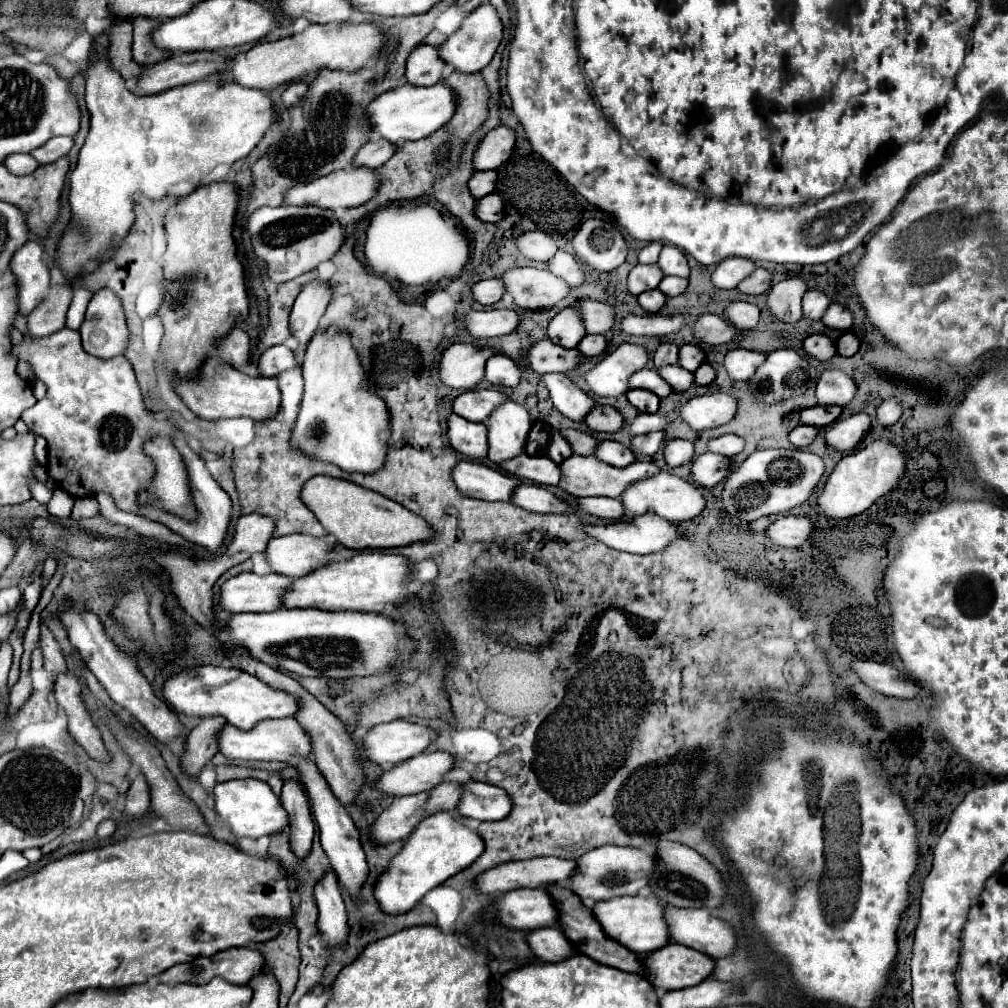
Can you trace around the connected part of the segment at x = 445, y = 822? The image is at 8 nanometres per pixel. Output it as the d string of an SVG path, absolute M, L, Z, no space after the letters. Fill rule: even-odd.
M448 811L434 813L414 829L402 851L392 859L388 871L378 879L374 895L384 913L390 915L406 913L414 905L418 905L430 889L438 887L448 877L472 865L472 861L476 861L482 853L484 853L482 837L474 829L466 827L466 823L458 815Z

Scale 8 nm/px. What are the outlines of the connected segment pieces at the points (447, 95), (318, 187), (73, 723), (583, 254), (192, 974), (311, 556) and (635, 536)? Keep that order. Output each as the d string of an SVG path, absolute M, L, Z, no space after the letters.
M404 83L388 93L382 93L368 105L368 121L372 125L372 133L376 137L384 137L396 145L404 141L416 141L432 135L440 127L444 127L456 111L456 95L444 83L436 83L432 87L418 87Z
M348 167L348 169L340 169L340 171L332 171L326 177L320 177L312 183L304 183L304 185L296 185L296 189L290 189L286 193L286 205L314 205L314 207L322 207L322 209L338 209L338 207L358 207L368 203L380 185L380 177L368 169L368 167Z
M60 673L54 681L54 699L58 707L68 717L68 731L74 737L74 741L96 761L108 763L110 755L104 745L104 739L92 719L92 713L86 709L82 701L82 685L80 679L72 673Z
M588 219L572 239L576 255L598 271L612 271L626 259L626 241L620 227L612 221Z
M248 947L228 949L212 957L196 957L190 963L180 963L160 975L162 983L192 983L204 985L212 977L224 977L234 985L246 985L252 977L260 975L264 955Z
M284 535L274 537L266 549L268 563L274 573L288 577L304 577L314 569L320 569L328 563L326 555L332 553L332 537L314 537L314 535Z
M654 513L638 515L632 521L618 521L606 527L588 525L586 533L590 533L594 539L602 541L604 545L616 551L638 553L638 555L660 553L674 539L682 537L676 523L666 521Z

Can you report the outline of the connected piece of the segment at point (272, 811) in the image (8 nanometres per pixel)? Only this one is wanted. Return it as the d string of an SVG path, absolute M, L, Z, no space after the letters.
M232 779L226 783L216 783L214 787L216 813L232 827L238 837L258 839L264 835L274 835L288 827L288 813L280 799L274 795L268 783L258 779Z

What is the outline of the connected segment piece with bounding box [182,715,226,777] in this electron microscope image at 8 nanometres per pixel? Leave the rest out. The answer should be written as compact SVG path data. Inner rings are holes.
M202 717L200 723L190 731L182 755L182 769L190 777L194 777L218 753L216 739L224 725L224 717Z

